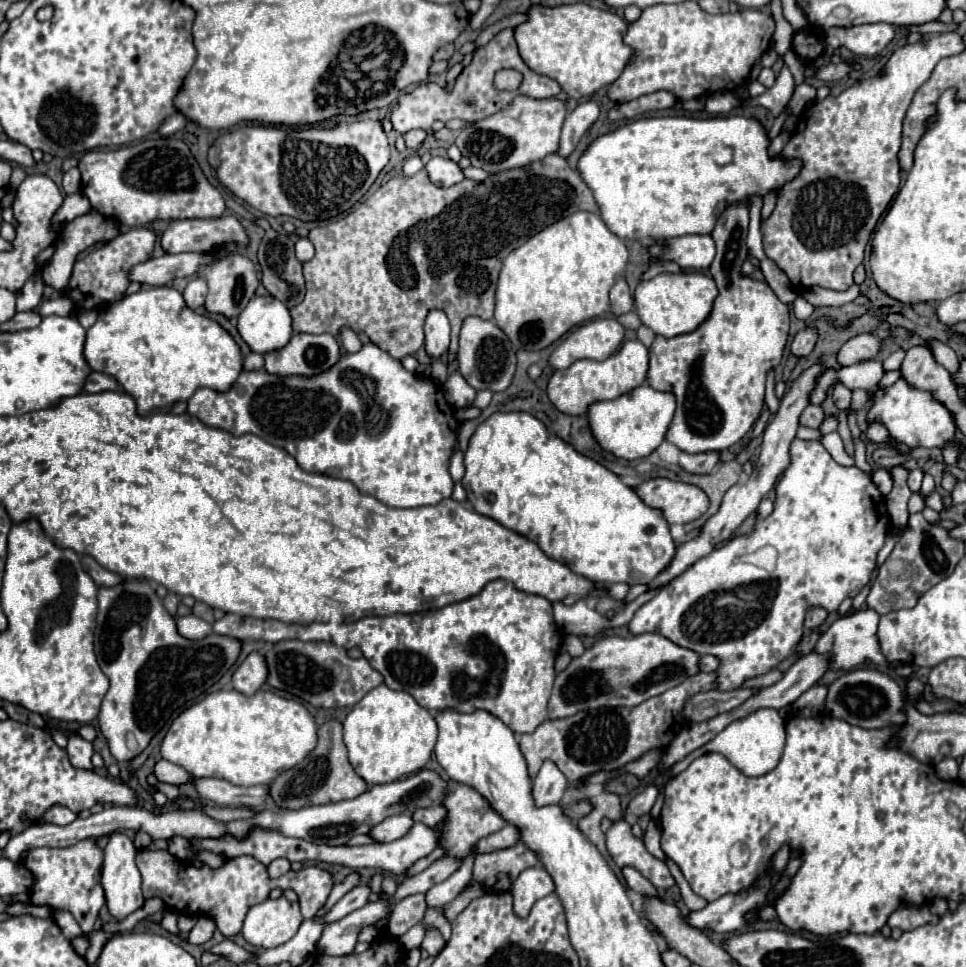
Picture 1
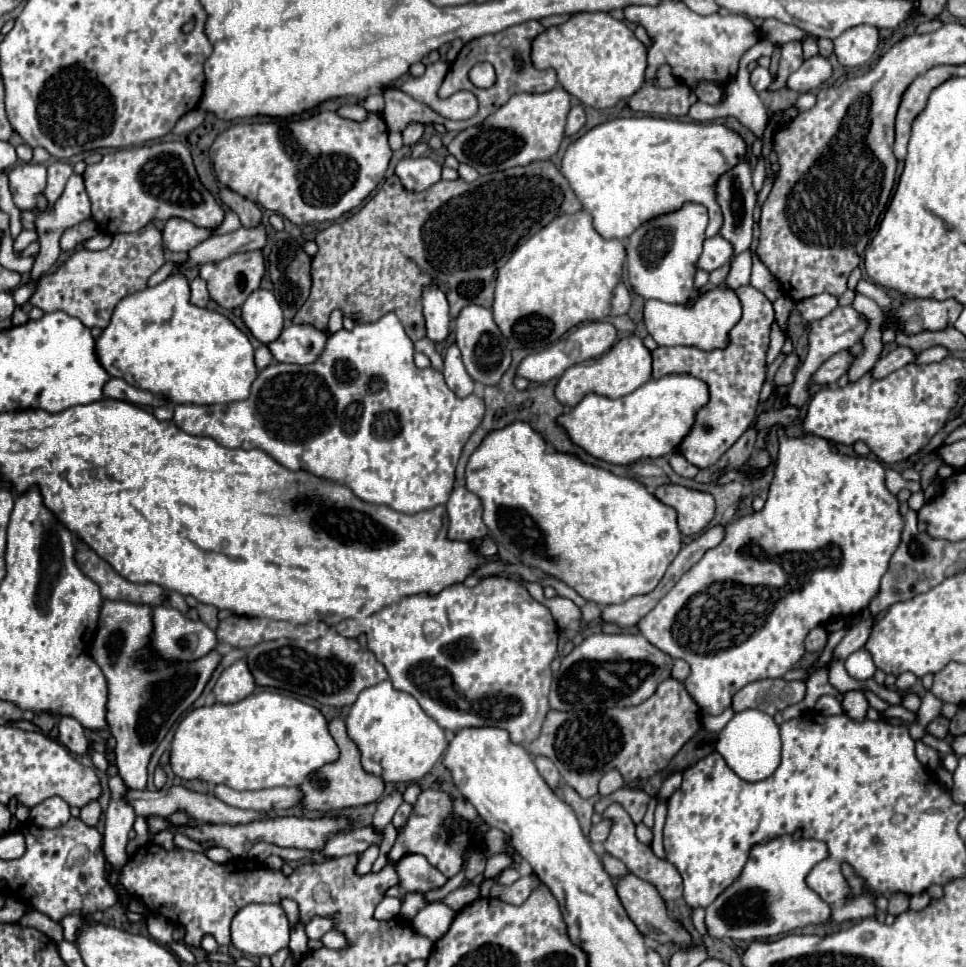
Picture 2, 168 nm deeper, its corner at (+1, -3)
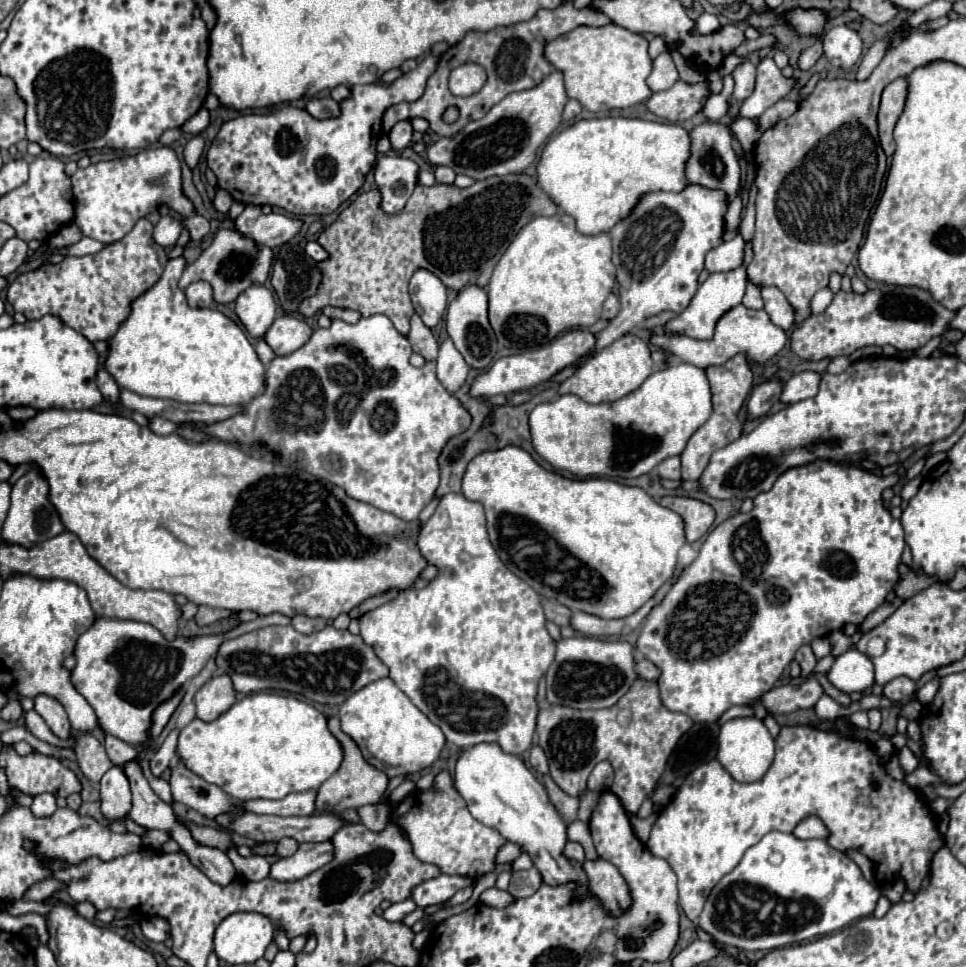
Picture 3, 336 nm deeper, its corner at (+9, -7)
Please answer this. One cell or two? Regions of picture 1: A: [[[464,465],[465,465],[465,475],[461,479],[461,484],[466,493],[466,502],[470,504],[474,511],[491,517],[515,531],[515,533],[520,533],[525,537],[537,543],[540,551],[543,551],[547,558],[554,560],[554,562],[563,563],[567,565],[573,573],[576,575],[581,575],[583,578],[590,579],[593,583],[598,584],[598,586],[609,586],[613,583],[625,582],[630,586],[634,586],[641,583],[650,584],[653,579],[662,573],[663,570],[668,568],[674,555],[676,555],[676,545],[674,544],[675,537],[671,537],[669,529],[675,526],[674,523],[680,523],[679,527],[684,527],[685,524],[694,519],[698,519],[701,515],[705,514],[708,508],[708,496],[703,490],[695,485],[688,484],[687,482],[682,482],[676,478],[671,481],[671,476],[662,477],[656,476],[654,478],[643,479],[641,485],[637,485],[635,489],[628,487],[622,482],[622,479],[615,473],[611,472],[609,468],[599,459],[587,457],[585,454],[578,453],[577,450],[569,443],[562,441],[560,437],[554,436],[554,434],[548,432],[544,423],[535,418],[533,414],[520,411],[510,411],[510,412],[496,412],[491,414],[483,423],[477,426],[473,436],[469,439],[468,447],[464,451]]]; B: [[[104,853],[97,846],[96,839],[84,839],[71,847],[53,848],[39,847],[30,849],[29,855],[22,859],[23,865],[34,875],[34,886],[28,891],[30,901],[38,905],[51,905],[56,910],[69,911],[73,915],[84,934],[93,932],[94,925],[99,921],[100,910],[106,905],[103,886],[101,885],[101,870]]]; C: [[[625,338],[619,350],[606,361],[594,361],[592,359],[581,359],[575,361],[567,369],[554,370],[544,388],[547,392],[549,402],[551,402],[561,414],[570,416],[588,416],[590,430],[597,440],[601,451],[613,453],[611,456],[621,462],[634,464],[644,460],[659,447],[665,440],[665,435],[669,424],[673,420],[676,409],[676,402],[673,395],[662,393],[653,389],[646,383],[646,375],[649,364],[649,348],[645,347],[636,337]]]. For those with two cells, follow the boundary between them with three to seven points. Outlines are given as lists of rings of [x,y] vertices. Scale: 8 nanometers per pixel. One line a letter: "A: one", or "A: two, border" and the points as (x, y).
A: two, border (634, 489), (634, 492), (648, 506), (656, 508), (671, 526)
B: one
C: two, border (645, 382), (619, 396), (595, 402), (588, 409), (587, 414)

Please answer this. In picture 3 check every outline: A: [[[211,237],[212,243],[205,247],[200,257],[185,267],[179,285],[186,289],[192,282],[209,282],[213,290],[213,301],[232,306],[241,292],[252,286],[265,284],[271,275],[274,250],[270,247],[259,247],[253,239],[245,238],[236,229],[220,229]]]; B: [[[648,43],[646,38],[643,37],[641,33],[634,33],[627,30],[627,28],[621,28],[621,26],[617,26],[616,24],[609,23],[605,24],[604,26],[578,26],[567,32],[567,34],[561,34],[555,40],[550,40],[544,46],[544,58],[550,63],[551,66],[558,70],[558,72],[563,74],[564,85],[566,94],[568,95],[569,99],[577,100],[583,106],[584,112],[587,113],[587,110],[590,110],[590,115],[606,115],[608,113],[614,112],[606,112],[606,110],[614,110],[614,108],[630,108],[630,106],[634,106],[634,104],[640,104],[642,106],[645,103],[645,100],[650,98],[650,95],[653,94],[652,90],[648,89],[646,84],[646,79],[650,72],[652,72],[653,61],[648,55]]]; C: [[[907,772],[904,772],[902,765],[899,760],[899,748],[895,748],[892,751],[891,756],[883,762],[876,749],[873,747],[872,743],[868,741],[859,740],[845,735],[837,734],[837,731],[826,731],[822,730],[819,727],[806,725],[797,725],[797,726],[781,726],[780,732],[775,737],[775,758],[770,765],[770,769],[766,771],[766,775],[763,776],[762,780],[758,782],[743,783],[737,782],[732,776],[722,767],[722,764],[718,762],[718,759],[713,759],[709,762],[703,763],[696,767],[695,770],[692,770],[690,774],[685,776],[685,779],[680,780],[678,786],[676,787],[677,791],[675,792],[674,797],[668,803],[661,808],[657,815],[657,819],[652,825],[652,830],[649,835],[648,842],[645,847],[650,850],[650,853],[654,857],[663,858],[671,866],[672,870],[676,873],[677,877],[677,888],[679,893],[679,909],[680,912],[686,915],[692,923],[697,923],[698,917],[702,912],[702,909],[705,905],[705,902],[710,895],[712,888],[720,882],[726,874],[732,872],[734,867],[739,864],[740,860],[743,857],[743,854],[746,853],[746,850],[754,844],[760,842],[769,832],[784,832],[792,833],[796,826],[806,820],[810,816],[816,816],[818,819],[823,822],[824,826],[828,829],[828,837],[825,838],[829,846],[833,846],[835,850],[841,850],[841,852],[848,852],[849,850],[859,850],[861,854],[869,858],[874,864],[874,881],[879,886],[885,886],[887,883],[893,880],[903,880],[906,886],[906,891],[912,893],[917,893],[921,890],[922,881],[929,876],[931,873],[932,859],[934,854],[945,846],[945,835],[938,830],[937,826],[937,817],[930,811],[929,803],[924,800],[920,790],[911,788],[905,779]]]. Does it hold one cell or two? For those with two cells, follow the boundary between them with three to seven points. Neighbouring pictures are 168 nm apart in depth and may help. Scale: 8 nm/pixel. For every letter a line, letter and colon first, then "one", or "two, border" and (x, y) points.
A: one
B: one
C: one

